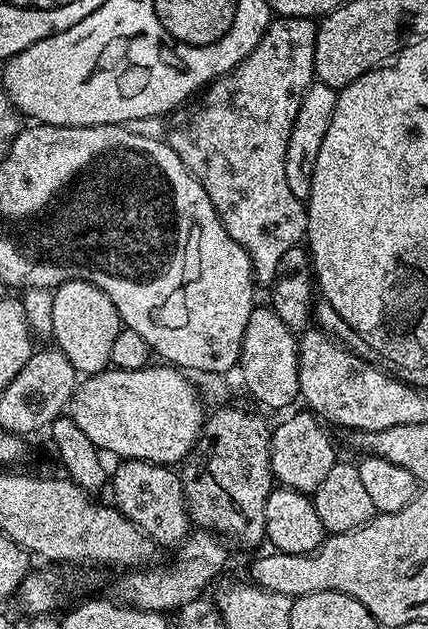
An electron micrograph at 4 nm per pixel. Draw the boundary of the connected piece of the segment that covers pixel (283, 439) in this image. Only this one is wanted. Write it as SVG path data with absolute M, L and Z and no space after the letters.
M313 413L294 414L275 425L270 432L270 470L279 487L313 495L316 488L332 472L336 461L331 431Z

